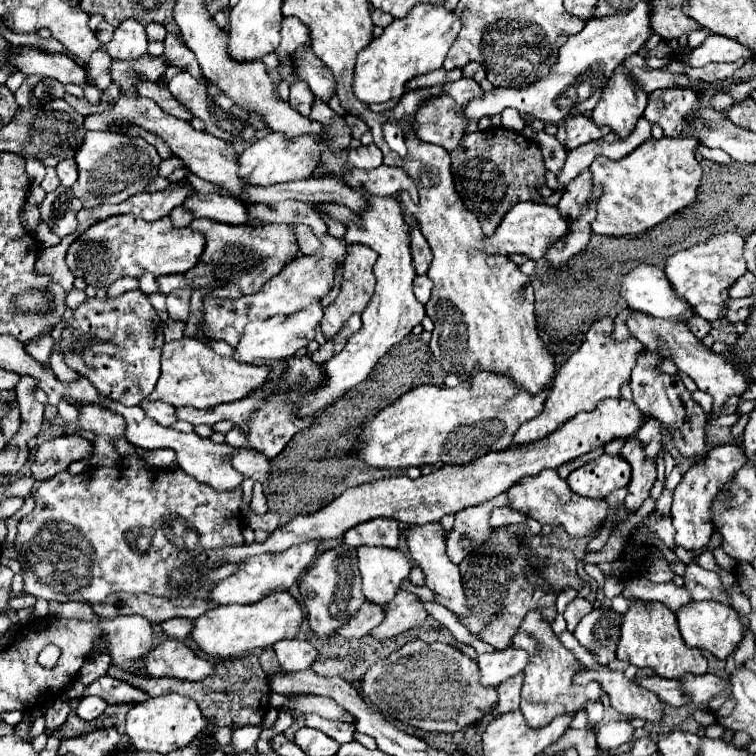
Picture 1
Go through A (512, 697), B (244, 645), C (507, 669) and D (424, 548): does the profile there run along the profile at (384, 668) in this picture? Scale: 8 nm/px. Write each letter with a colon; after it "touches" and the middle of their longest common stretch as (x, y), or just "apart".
A: touches (496, 700)
B: apart
C: touches (480, 677)
D: apart

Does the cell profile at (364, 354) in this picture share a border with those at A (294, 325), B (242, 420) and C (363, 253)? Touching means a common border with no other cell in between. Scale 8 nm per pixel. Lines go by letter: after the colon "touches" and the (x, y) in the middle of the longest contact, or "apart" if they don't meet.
A: apart
B: touches (305, 393)
C: touches (372, 269)

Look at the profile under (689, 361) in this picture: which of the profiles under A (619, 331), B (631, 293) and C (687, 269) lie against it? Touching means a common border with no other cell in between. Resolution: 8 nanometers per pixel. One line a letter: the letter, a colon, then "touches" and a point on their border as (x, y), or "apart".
A: touches (627, 324)
B: touches (668, 319)
C: apart

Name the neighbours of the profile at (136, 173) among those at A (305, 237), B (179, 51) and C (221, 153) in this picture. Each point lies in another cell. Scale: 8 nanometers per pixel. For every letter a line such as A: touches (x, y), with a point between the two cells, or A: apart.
A: apart
B: apart
C: touches (96, 130)

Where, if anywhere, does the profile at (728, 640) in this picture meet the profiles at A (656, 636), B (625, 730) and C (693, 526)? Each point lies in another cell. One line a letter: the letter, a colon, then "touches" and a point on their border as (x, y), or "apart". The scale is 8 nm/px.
A: touches (681, 635)
B: apart
C: apart

